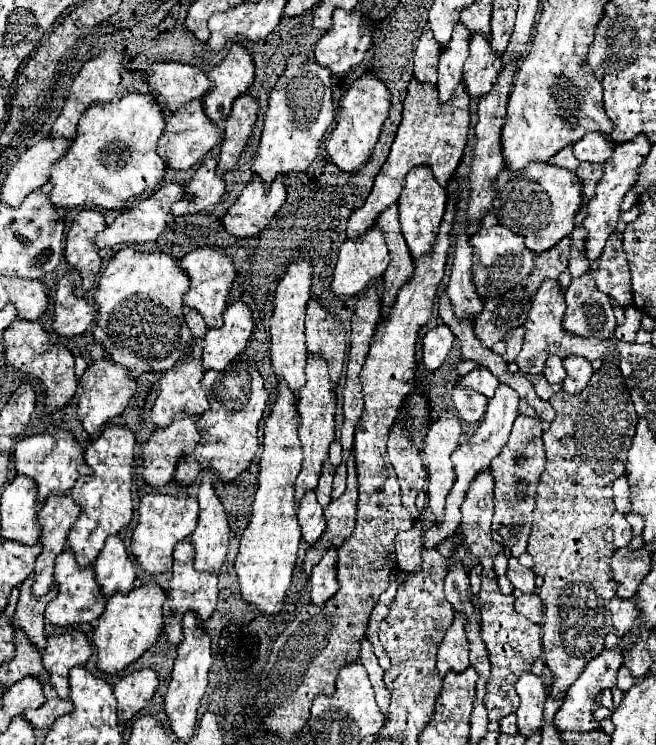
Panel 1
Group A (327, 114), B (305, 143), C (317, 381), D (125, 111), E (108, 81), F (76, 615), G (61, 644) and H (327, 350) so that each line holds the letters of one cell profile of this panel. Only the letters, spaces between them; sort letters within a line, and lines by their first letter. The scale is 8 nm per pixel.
A B
C
D
E
F
G
H

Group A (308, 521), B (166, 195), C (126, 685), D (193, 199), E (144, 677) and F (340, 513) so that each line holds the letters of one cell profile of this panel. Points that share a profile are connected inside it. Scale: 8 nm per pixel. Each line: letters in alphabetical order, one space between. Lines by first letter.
A
B
C E
D
F

